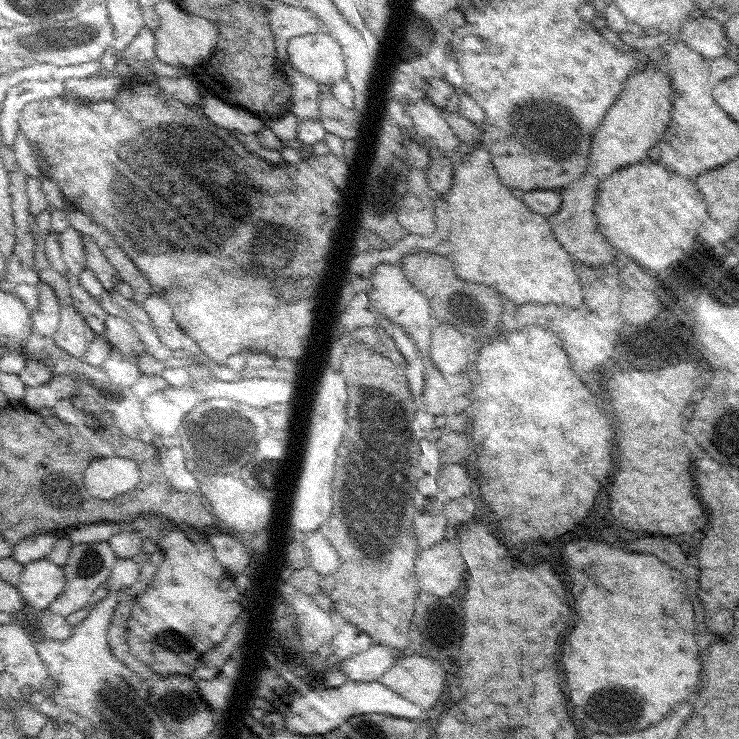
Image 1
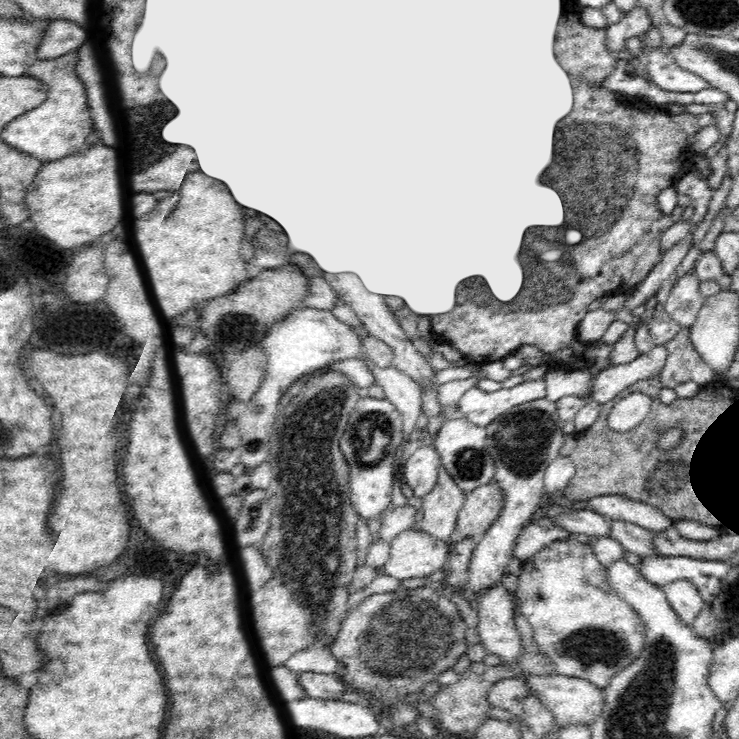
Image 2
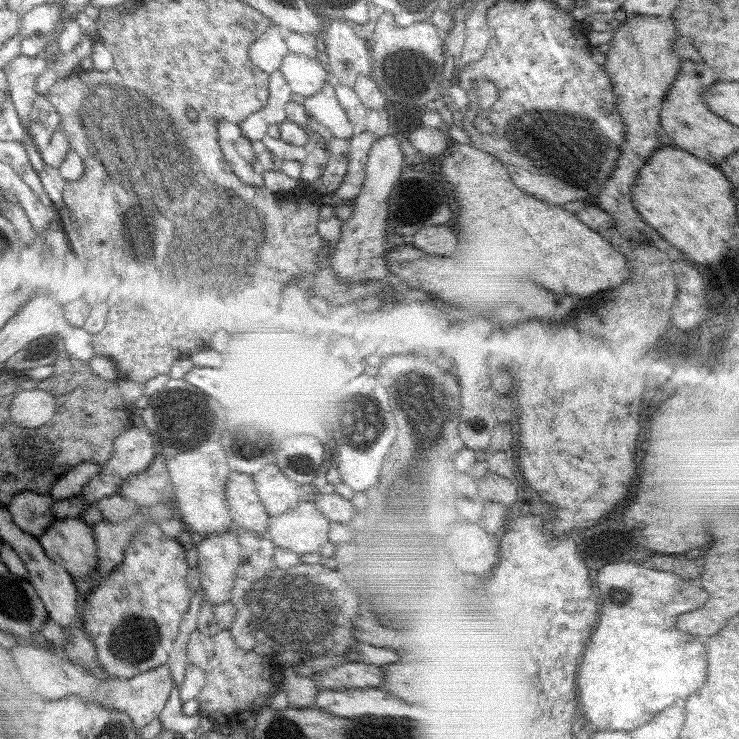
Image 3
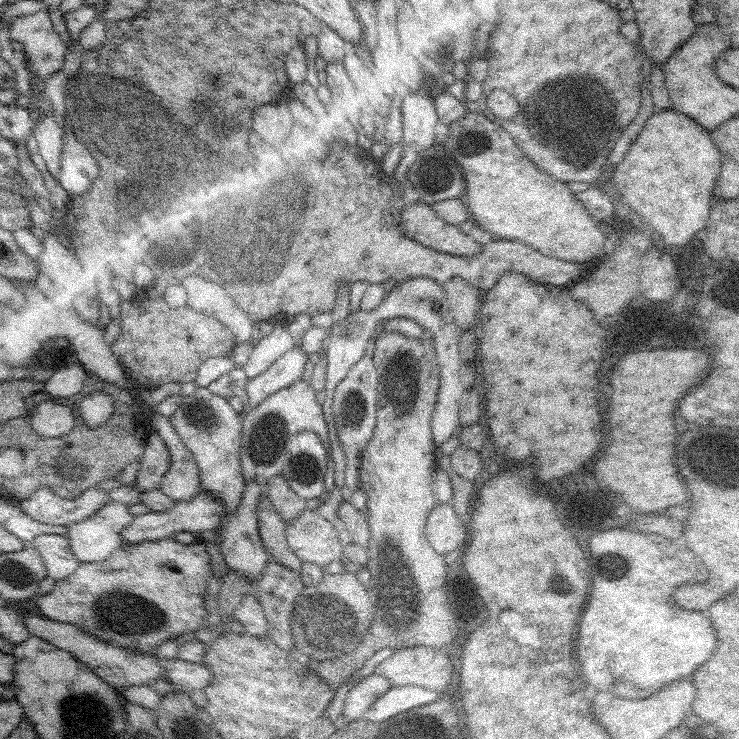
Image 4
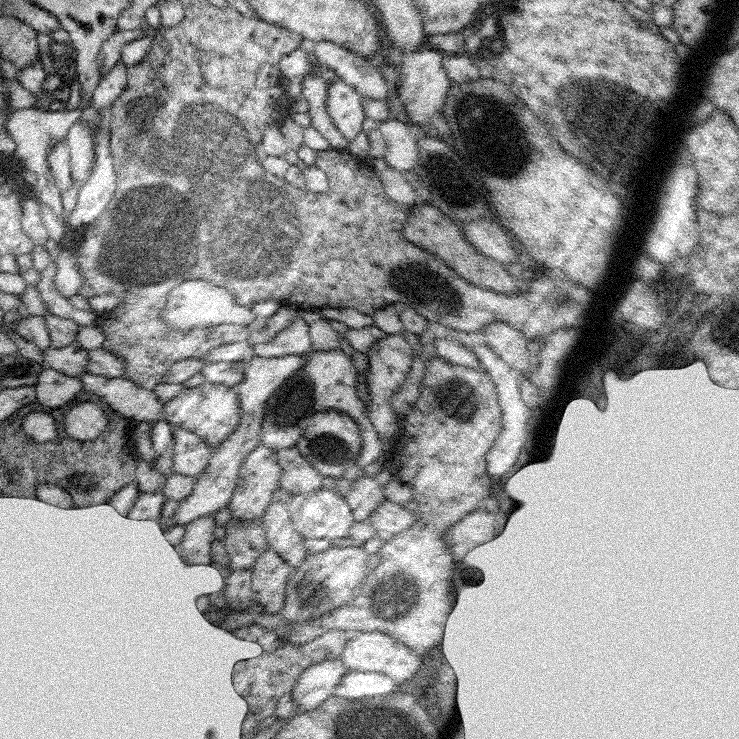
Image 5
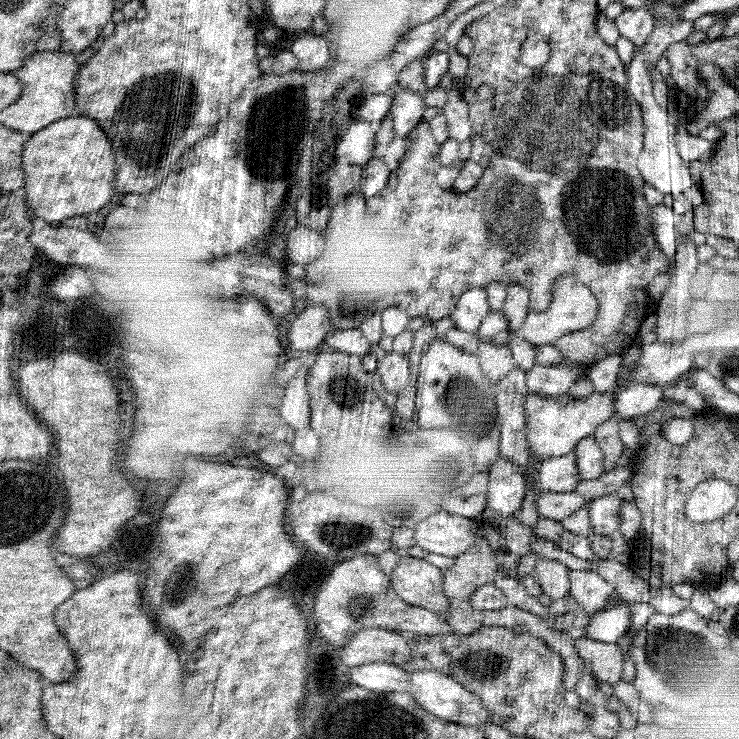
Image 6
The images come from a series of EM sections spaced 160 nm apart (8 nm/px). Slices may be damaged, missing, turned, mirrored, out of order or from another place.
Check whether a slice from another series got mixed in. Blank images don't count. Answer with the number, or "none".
none

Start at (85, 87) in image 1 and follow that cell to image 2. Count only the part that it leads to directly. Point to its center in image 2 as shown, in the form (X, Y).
(664, 69)

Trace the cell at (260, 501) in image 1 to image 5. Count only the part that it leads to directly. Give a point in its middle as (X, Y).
(283, 540)

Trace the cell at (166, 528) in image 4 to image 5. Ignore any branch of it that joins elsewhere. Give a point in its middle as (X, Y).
(214, 489)

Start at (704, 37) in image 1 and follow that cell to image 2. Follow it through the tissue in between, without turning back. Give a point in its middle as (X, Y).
(61, 37)

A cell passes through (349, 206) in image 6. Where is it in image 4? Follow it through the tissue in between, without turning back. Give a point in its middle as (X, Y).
(419, 220)

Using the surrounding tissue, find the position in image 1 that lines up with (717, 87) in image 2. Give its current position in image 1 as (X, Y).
(33, 79)

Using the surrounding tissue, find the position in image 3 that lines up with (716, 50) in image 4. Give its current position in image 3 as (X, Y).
(701, 81)

